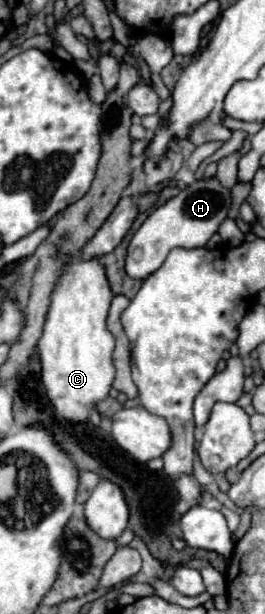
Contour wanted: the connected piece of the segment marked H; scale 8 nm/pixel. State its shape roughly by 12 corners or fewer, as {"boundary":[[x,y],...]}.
{"boundary":[[197,180],[133,234],[125,272],[145,280],[173,248],[207,244],[231,194]]}

